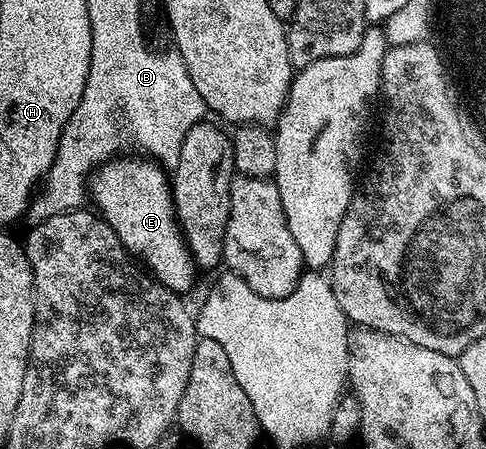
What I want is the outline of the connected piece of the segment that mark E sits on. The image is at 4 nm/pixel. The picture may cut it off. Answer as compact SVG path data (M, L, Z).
M143 155L129 157L132 157L129 161L120 161L124 159L106 161L94 170L87 187L90 201L97 205L95 208L99 216L104 218L107 225L114 231L114 235L118 235L122 247L126 247L126 251L131 253L151 276L162 282L170 291L181 295L187 294L187 289L196 281L198 267L184 243L180 224L176 222L176 208L172 202L169 174L157 162Z

